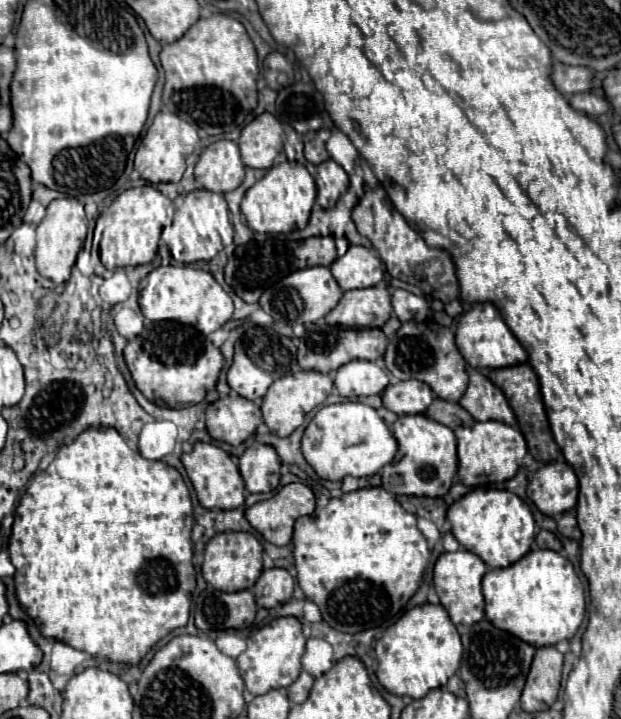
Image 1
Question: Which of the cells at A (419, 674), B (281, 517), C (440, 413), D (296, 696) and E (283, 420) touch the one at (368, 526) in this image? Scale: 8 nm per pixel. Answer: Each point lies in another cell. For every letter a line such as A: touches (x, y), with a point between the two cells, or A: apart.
A: touches (394, 621)
B: touches (296, 521)
C: apart
D: apart
E: apart

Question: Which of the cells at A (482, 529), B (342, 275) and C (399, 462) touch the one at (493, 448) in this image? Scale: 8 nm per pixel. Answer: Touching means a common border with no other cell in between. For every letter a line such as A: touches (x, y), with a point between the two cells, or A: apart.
A: touches (483, 486)
B: apart
C: touches (456, 453)

